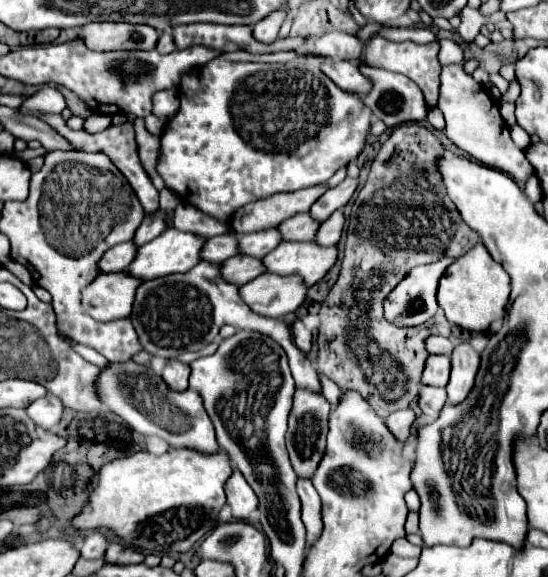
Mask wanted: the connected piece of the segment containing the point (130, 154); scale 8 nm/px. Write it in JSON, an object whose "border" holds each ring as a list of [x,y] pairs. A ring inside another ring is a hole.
{"border":[[[19,107],[19,113],[21,115],[33,115],[37,119],[41,119],[43,123],[47,123],[49,127],[53,127],[57,133],[61,133],[65,139],[69,139],[75,147],[83,149],[83,151],[99,151],[99,153],[105,153],[113,165],[125,175],[125,179],[129,181],[129,185],[133,187],[133,191],[137,193],[141,205],[145,207],[145,213],[153,213],[155,209],[159,209],[159,191],[153,187],[147,171],[143,169],[141,161],[139,161],[139,153],[137,153],[137,141],[135,141],[135,127],[133,123],[121,123],[121,125],[111,125],[107,127],[105,131],[99,131],[99,133],[89,133],[85,129],[71,129],[67,127],[67,121],[61,117],[61,113],[39,113],[39,111],[31,111],[31,109],[25,109],[25,107]]]}

